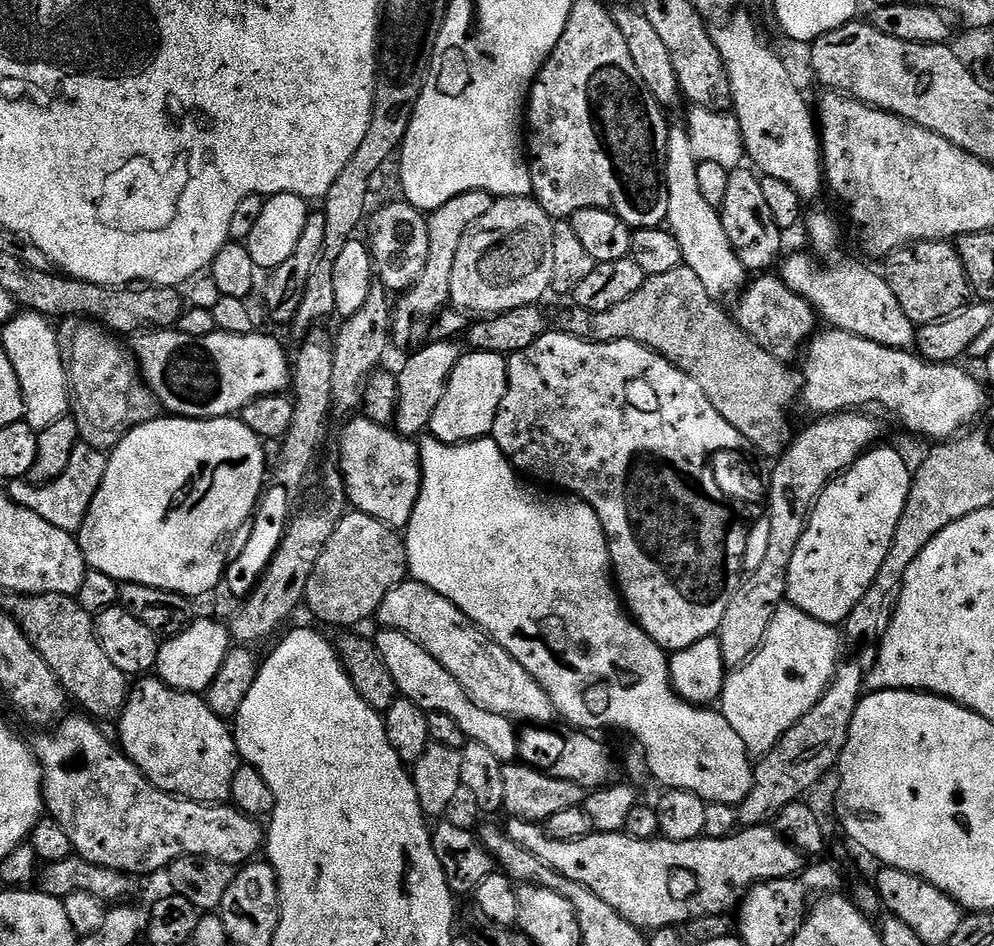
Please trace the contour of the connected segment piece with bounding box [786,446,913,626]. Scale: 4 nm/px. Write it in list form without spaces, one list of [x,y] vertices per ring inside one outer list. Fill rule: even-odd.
[[[880,447],[869,448],[848,469],[828,481],[824,493],[812,507],[808,529],[798,542],[798,550],[794,550],[794,558],[788,567],[786,600],[787,603],[798,606],[798,610],[810,614],[810,618],[818,618],[818,622],[840,626],[848,619],[850,610],[858,606],[862,594],[870,590],[878,574],[878,566],[882,566],[886,550],[890,550],[898,518],[902,518],[902,510],[906,510],[906,498],[910,494],[913,473],[910,468],[908,472],[908,464],[902,453],[895,452],[892,448]]]

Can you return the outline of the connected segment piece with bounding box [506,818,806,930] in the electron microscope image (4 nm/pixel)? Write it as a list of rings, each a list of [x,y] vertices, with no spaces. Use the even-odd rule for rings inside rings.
[[[515,818],[507,822],[508,837],[518,842],[518,846],[530,850],[534,858],[542,858],[546,866],[570,878],[570,882],[578,882],[586,886],[586,890],[594,890],[602,902],[614,906],[614,910],[618,910],[626,922],[641,930],[684,926],[688,921],[697,920],[706,914],[727,913],[732,910],[728,908],[735,909],[741,903],[742,897],[753,885],[774,879],[799,877],[806,867],[805,854],[768,824],[744,826],[732,835],[717,840],[701,838],[690,842],[674,842],[663,838],[636,840],[624,832],[597,831],[577,840],[556,840],[539,823]]]

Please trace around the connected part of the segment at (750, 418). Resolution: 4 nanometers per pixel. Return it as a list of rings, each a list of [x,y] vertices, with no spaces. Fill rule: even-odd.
[[[681,266],[666,274],[647,277],[642,290],[630,294],[626,302],[618,302],[618,306],[610,306],[610,310],[593,313],[568,306],[560,316],[558,328],[574,338],[598,344],[629,340],[646,346],[694,378],[706,398],[710,398],[714,410],[718,410],[734,430],[741,432],[757,452],[765,457],[779,457],[789,435],[788,411],[798,400],[797,373],[795,376],[787,363],[762,350],[762,346],[736,324],[729,309],[727,312],[716,304],[719,304],[717,297],[702,286],[698,274]]]

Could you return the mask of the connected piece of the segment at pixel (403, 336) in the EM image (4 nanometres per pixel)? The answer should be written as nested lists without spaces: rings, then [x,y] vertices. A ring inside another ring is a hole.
[[[470,190],[450,198],[450,202],[438,206],[438,210],[430,213],[430,258],[426,258],[426,270],[422,270],[422,278],[395,301],[392,310],[392,340],[395,343],[410,343],[416,336],[416,327],[423,320],[431,321],[449,303],[450,274],[454,274],[454,258],[458,258],[458,246],[462,246],[466,230],[470,230],[470,226],[474,226],[482,214],[489,212],[493,202],[494,198],[489,192]]]

